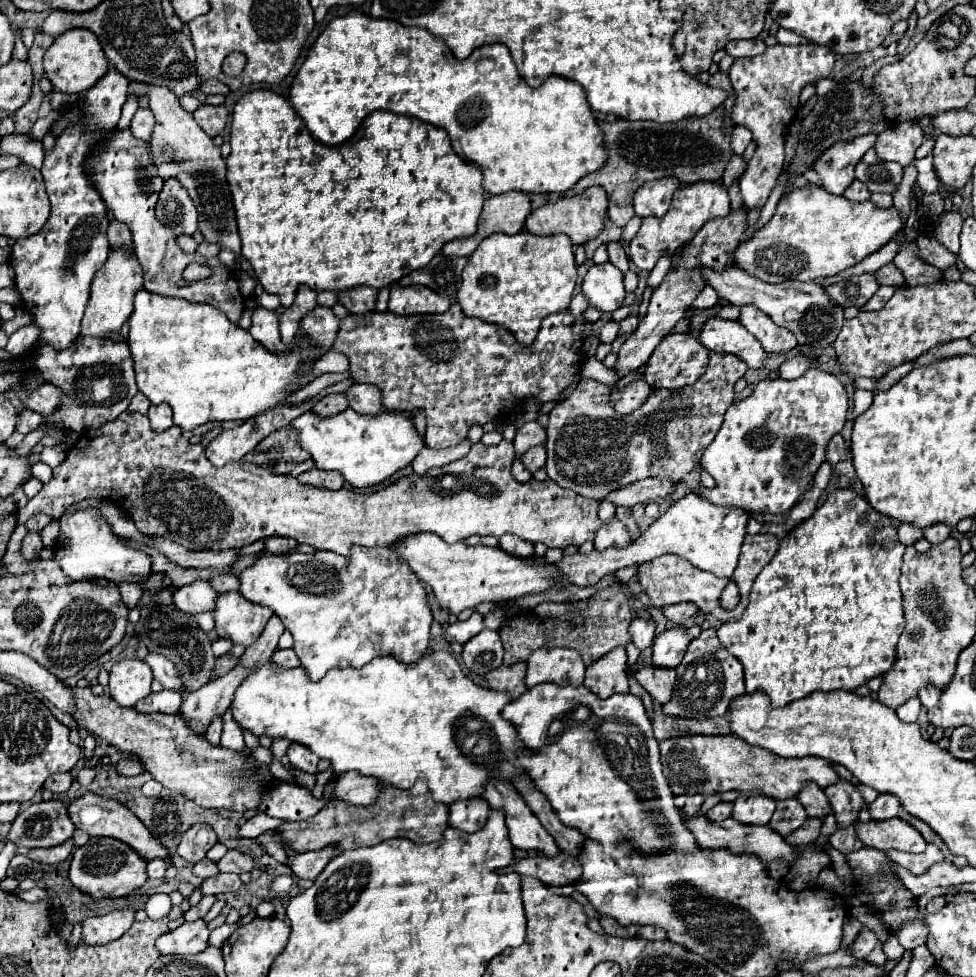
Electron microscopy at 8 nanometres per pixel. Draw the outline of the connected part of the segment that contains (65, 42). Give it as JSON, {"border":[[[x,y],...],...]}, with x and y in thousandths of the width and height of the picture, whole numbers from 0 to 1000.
{"border":[[[77,29],[73,33],[67,33],[65,37],[60,37],[48,51],[44,66],[46,66],[46,78],[52,82],[54,90],[58,94],[69,94],[69,96],[89,94],[112,72],[112,61],[108,59],[99,37],[95,37],[95,33],[83,31],[83,29]]]}

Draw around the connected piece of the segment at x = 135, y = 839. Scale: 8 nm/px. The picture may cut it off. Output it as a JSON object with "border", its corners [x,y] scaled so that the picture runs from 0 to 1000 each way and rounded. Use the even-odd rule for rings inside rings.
{"border":[[[89,811],[87,815],[83,815],[83,817],[79,817],[79,819],[75,819],[71,823],[71,835],[73,835],[75,843],[79,847],[87,850],[91,856],[112,856],[112,858],[120,858],[120,860],[132,864],[149,880],[159,880],[161,876],[165,876],[167,880],[173,880],[175,878],[173,870],[151,850],[151,845],[132,827],[128,827],[118,817],[108,817],[108,815],[99,815],[95,811]]]}

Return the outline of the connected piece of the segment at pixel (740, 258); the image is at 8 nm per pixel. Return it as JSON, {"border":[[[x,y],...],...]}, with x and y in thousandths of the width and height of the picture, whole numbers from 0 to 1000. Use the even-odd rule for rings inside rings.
{"border":[[[829,190],[813,194],[798,207],[788,229],[767,248],[755,252],[753,268],[763,278],[788,291],[804,287],[841,287],[876,272],[886,262],[907,252],[923,235],[925,225],[917,211],[899,213],[892,205],[872,207],[864,201],[845,197],[845,192]]]}

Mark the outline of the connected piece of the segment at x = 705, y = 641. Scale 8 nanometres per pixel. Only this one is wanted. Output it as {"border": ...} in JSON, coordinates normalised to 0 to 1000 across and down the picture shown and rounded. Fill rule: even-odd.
{"border":[[[733,641],[720,645],[718,651],[706,659],[702,673],[694,682],[692,688],[694,688],[692,708],[690,708],[688,716],[677,723],[679,731],[683,731],[683,733],[694,733],[694,735],[698,733],[698,735],[712,735],[712,737],[743,733],[747,729],[749,719],[755,712],[763,710],[761,682],[735,655]]]}

